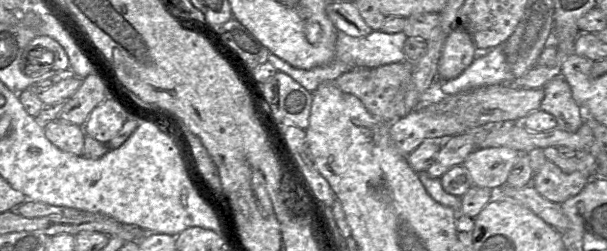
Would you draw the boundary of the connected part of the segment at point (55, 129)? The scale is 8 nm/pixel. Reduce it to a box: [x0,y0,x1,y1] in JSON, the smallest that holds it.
[44,119,85,155]

